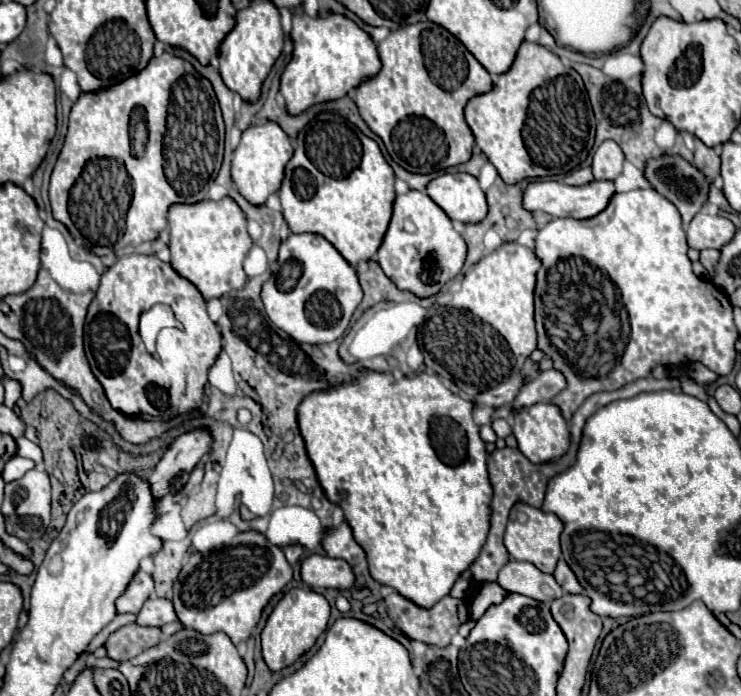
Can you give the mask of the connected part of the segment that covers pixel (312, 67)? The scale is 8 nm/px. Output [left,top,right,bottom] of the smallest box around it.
[280,13,380,115]

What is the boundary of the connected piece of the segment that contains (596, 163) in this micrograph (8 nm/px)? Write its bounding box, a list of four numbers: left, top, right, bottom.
[592,139,624,181]

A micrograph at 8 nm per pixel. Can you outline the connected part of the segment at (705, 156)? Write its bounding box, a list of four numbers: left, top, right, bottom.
[694,139,720,179]

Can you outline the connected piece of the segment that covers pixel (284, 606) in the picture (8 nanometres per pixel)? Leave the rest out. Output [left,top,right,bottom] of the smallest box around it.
[262,589,330,671]

